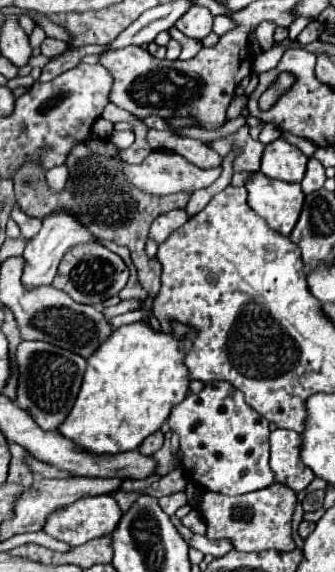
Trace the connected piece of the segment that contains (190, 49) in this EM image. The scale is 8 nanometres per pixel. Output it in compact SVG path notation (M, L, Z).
M174 26L169 29L169 33L171 37L179 41L182 46L181 55L179 56L181 60L193 58L203 47L200 40L188 38Z

